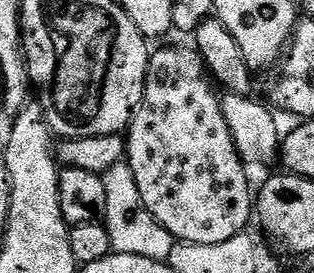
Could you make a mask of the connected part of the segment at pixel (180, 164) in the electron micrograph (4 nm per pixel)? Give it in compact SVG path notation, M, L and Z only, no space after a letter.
M194 48L159 49L151 53L145 95L125 130L125 140L125 163L133 171L133 179L137 179L140 203L176 242L225 243L225 239L244 232L253 221L253 185L251 189L248 166L239 157L233 135L229 135L220 94Z

